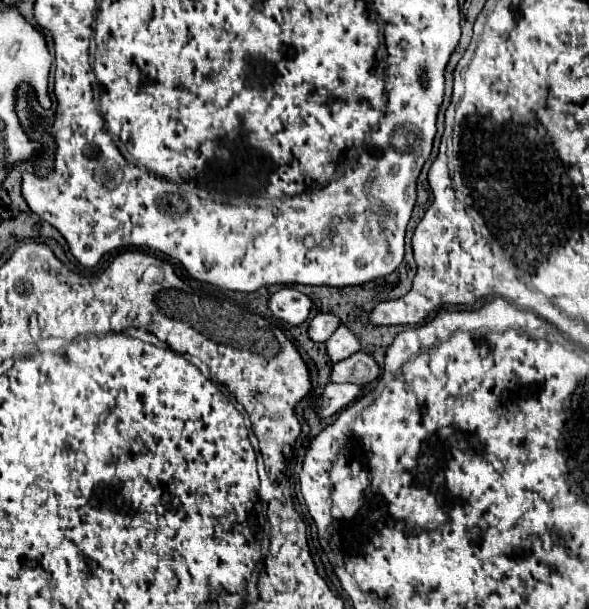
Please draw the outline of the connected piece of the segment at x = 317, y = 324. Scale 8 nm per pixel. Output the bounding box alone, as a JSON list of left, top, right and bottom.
[309,312,341,342]

